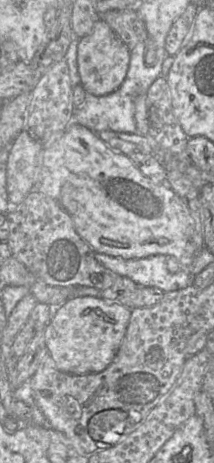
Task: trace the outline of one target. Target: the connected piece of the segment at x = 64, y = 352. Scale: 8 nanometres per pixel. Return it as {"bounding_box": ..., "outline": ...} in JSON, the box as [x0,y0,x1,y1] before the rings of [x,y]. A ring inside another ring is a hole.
{"bounding_box":[44,297,131,375],"outline":[[[70,297],[54,308],[44,331],[46,347],[56,368],[72,375],[99,373],[106,369],[124,338],[131,311],[101,297]]]}

